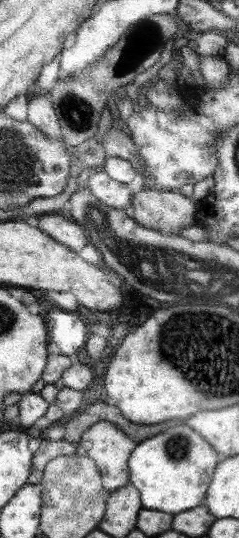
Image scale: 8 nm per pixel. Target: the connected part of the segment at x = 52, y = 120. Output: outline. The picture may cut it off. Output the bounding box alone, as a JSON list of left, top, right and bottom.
[27,93,65,142]

